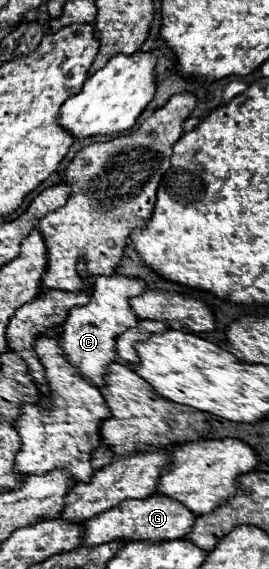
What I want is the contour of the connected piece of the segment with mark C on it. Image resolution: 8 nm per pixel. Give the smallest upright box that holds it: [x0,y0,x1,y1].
[61,275,149,385]

